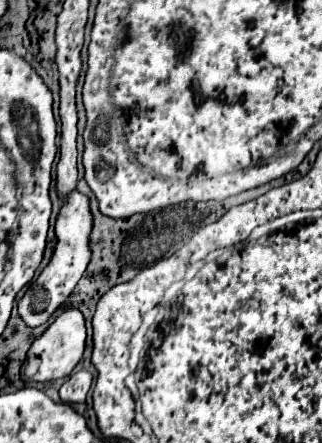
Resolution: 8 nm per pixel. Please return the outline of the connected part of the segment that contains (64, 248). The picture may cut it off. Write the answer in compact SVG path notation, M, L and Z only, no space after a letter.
M74 191L74 195L70 195L70 207L62 207L56 221L58 245L54 257L50 259L48 267L40 273L40 277L30 285L30 289L24 293L24 297L18 303L20 317L28 327L44 325L54 315L54 311L68 299L78 279L86 271L90 263L90 247L88 247L90 227L92 227L92 215L88 209L88 197L84 197L80 191Z

